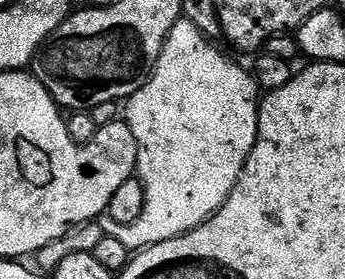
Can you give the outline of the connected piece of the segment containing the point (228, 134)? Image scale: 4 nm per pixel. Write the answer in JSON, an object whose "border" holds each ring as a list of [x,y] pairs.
{"border":[[[180,18],[174,25],[174,29],[170,29],[170,33],[166,37],[166,45],[162,49],[162,53],[156,62],[156,69],[152,72],[152,76],[147,83],[137,89],[132,96],[126,101],[126,122],[130,130],[134,133],[134,141],[138,141],[138,161],[136,162],[136,170],[140,184],[144,186],[146,193],[146,205],[142,217],[138,217],[138,221],[134,221],[130,225],[118,225],[113,219],[105,218],[102,226],[105,235],[113,235],[118,241],[122,241],[122,245],[126,245],[129,252],[139,253],[146,247],[153,247],[162,241],[170,241],[174,237],[184,235],[194,228],[200,227],[207,219],[212,218],[217,211],[224,208],[224,204],[228,202],[230,193],[234,189],[234,185],[238,181],[238,177],[242,173],[242,169],[246,165],[246,161],[250,157],[250,153],[256,144],[256,134],[258,133],[258,117],[260,109],[257,103],[258,88],[255,78],[251,74],[248,75],[235,63],[232,59],[227,59],[218,48],[215,42],[199,31],[193,21],[186,18]]]}

